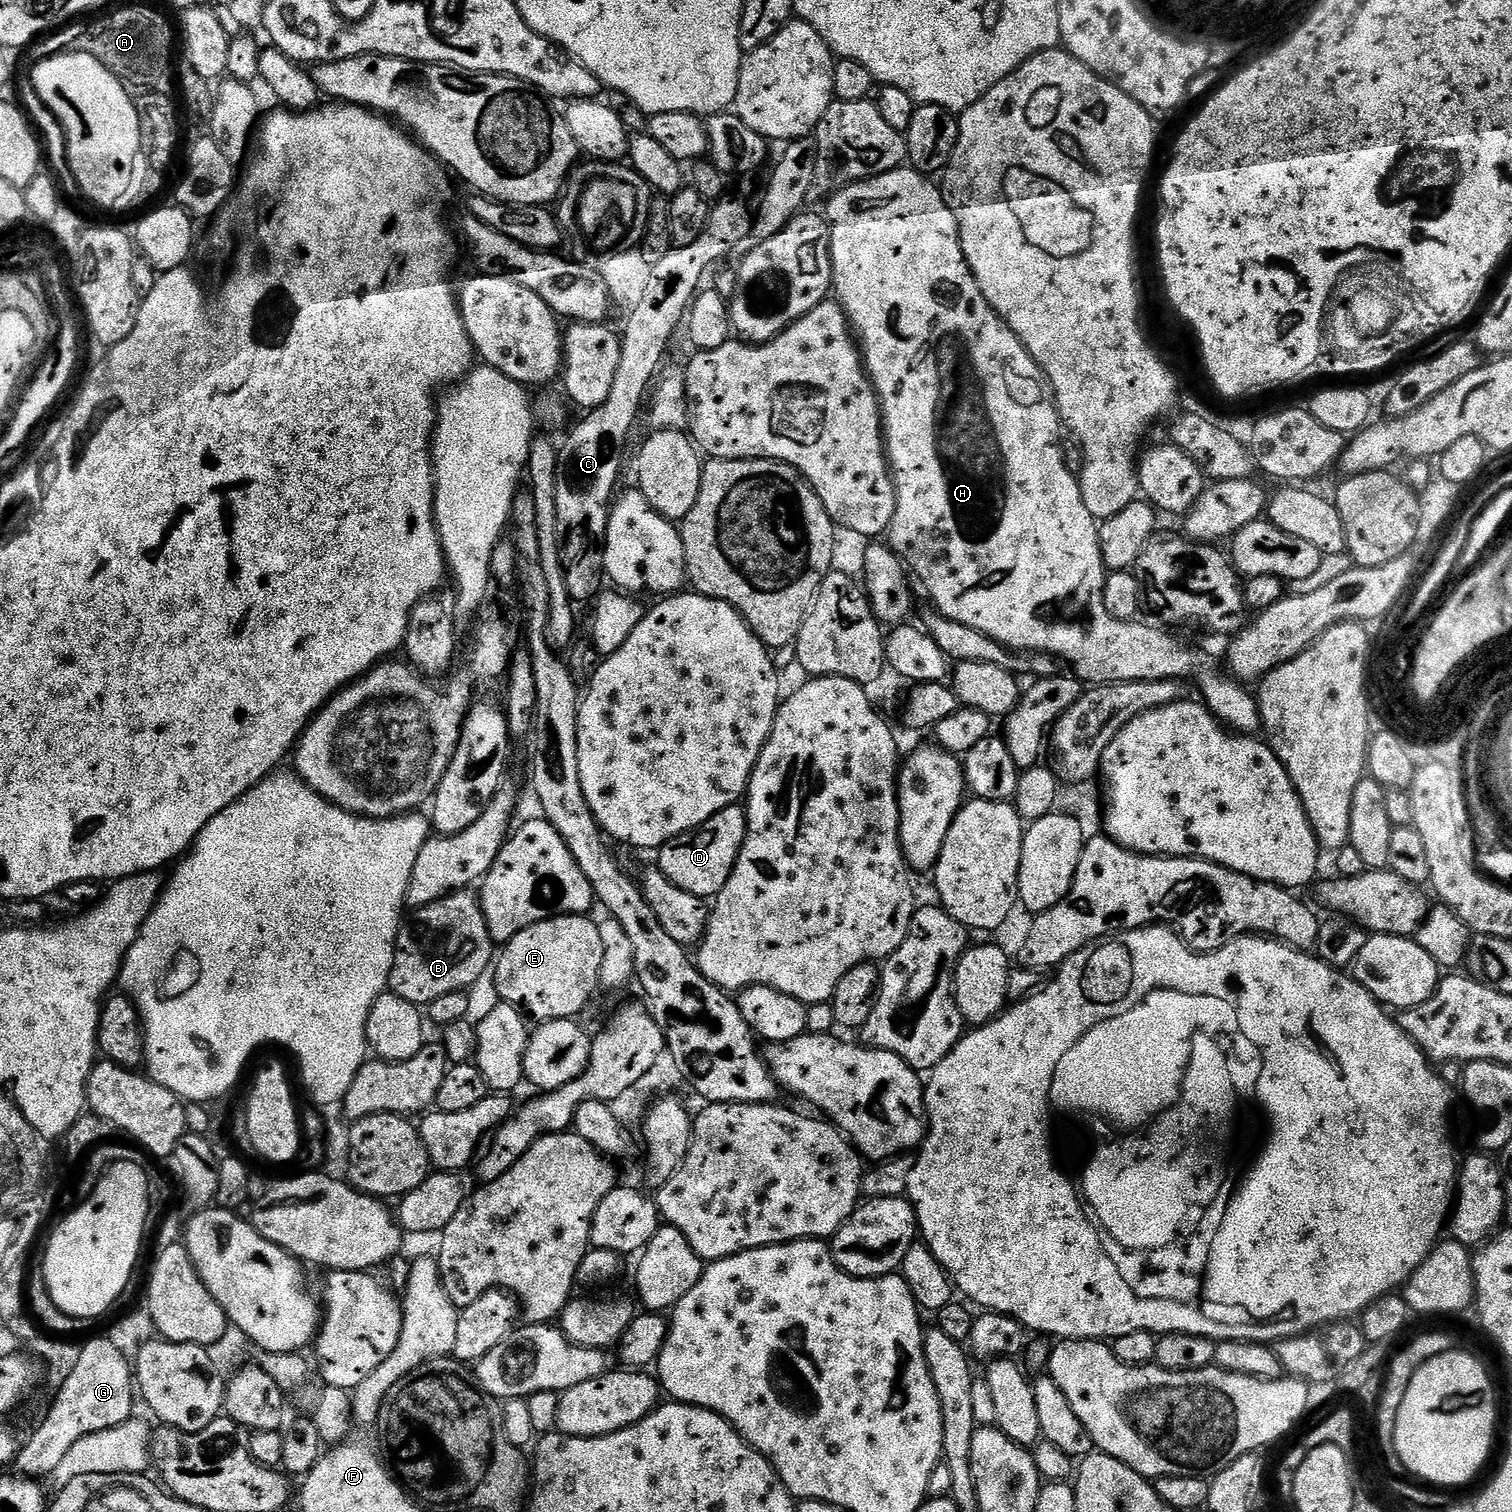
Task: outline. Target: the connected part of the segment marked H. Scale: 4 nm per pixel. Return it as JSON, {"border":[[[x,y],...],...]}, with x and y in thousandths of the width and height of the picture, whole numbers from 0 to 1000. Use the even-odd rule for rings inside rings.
{"border":[[[596,110],[586,115],[576,116],[567,122],[560,123],[556,127],[547,130],[546,145],[550,161],[550,190],[552,198],[558,204],[561,216],[563,218],[570,237],[573,241],[577,257],[582,265],[585,298],[587,302],[587,309],[590,313],[590,321],[593,325],[593,337],[586,353],[586,359],[596,370],[600,378],[611,386],[614,394],[617,397],[618,404],[626,410],[634,411],[640,415],[654,421],[659,426],[669,429],[670,431],[690,433],[699,437],[707,439],[712,450],[720,454],[729,454],[739,451],[763,451],[764,450],[791,450],[794,454],[793,462],[797,469],[801,471],[810,482],[817,485],[831,485],[834,483],[833,466],[831,461],[825,458],[823,453],[818,451],[809,444],[804,444],[802,439],[794,431],[780,426],[772,418],[761,415],[755,411],[738,410],[731,406],[729,394],[729,384],[731,376],[729,372],[729,365],[726,361],[728,350],[726,345],[718,337],[714,327],[714,318],[712,313],[706,310],[704,302],[701,300],[702,281],[698,273],[698,267],[692,261],[692,257],[687,251],[685,251],[680,245],[684,241],[680,232],[673,226],[673,224],[663,213],[661,208],[649,197],[649,192],[644,187],[643,179],[640,178],[634,155],[634,147],[626,136],[624,128],[616,122],[614,117],[603,110]]]}

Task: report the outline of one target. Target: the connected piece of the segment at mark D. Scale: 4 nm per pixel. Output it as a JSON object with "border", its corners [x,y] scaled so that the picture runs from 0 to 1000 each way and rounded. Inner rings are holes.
{"border":[[[489,532],[475,536],[464,548],[451,552],[436,562],[437,577],[446,586],[464,594],[472,594],[480,586],[495,551],[495,538]]]}

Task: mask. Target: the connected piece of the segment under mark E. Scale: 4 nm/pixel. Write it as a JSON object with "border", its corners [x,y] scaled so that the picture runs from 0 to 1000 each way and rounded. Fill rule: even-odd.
{"border":[[[388,605],[366,606],[348,615],[345,615],[335,624],[327,638],[328,643],[328,656],[334,664],[339,664],[346,668],[353,675],[378,675],[383,673],[383,669],[392,661],[392,658],[397,653],[398,642],[398,618],[397,612]]]}

